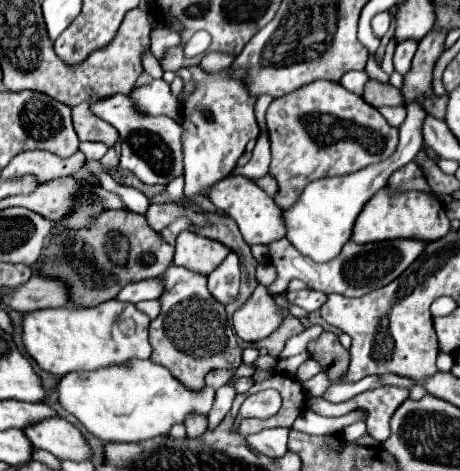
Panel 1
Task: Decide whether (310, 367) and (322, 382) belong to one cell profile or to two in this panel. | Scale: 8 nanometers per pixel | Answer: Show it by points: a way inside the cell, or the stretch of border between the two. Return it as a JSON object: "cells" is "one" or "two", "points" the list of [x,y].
{"cells":"two","points":[[302,383],[311,380],[314,376],[316,376],[316,374],[319,374],[321,371],[323,371]]}

